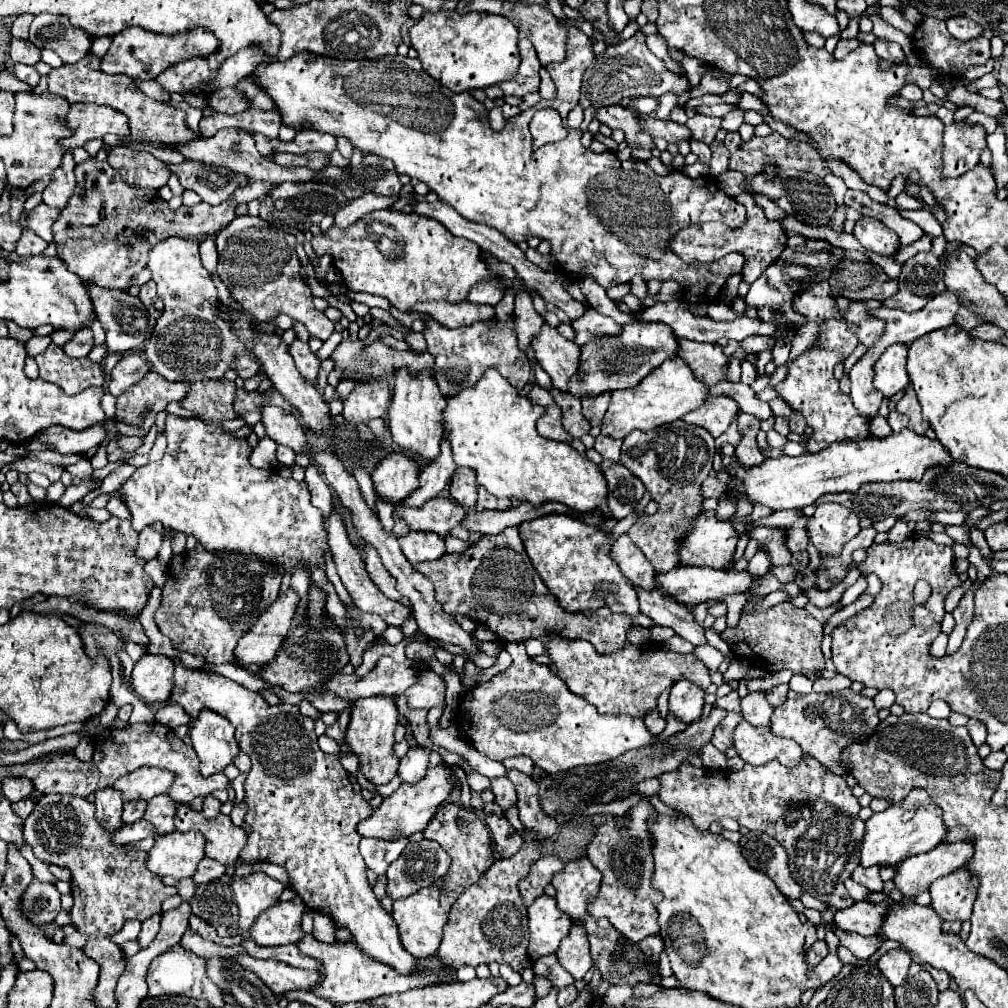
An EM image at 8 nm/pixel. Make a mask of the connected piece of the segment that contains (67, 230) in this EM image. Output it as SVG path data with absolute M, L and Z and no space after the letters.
M88 159L86 163L76 165L76 177L78 183L74 195L54 223L54 243L58 247L58 257L84 281L92 281L110 289L130 287L132 277L136 277L146 267L148 253L156 243L168 237L182 237L202 243L208 233L216 235L236 217L236 205L250 203L272 189L272 183L248 181L246 187L236 189L232 197L220 205L198 203L194 207L182 205L180 209L172 211L156 189L128 185L122 179L122 173L108 161Z

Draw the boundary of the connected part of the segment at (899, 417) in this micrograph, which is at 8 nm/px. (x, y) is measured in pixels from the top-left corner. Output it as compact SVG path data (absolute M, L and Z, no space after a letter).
M892 411L892 413L888 415L888 423L890 423L892 431L898 433L898 431L902 431L902 429L908 425L908 419L906 419L906 415L902 415L902 413L898 413L898 411Z

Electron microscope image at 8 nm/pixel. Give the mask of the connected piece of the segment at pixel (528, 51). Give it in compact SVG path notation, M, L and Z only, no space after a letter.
M520 39L520 47L522 47L522 53L520 53L522 61L520 61L520 67L518 67L516 75L512 79L500 83L500 89L504 91L504 95L522 97L522 95L538 89L540 63L538 63L536 51L534 51L534 47L532 47L532 43L528 39Z

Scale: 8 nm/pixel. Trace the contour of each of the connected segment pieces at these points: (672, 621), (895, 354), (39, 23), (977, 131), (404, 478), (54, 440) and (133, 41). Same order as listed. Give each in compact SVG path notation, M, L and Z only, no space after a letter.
M632 585L632 587L638 593L642 615L652 617L656 625L672 627L680 637L688 639L692 645L706 643L704 627L694 621L694 617L690 615L690 611L684 605L676 603L672 597L662 595L658 589L648 591L648 589L636 587L636 585Z
M890 345L874 363L874 387L882 391L886 399L910 385L906 371L906 355L906 345Z
M36 15L30 25L30 43L52 49L62 63L76 63L88 55L92 47L86 31L72 27L64 15Z
M952 123L944 129L944 173L962 175L980 163L980 153L986 149L986 129L982 125Z
M392 453L376 465L372 481L376 495L384 503L398 505L414 487L418 487L418 465L406 453Z
M100 423L100 427L90 427L86 431L66 431L66 427L50 427L36 435L36 439L44 445L48 445L52 451L58 451L62 455L74 455L74 453L86 453L92 447L96 447L106 437L106 429Z
M130 27L112 39L108 53L102 57L102 71L110 75L124 73L132 79L154 79L154 75L160 75L166 67L170 67L170 63L178 63L178 59L186 59L186 55L208 55L216 45L218 41L210 35L210 31L194 31L194 35L166 39L166 35L154 35L140 27Z

